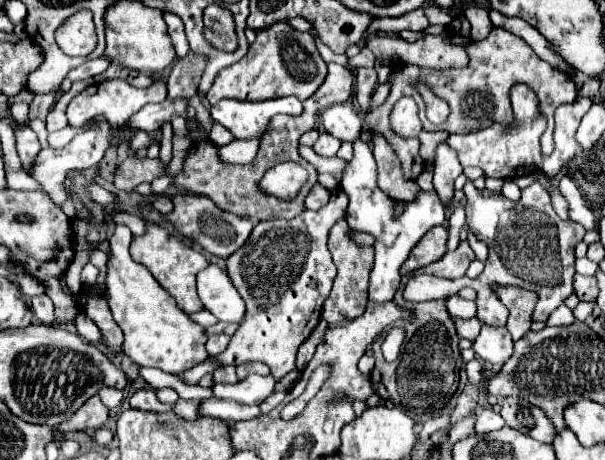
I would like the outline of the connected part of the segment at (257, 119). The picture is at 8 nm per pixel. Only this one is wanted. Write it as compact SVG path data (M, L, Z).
M280 97L280 99L270 99L260 103L222 99L216 107L210 109L210 113L212 119L228 127L236 139L260 139L266 133L270 119L274 115L278 113L300 115L302 103L300 99L294 97Z

